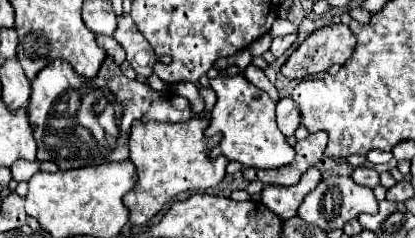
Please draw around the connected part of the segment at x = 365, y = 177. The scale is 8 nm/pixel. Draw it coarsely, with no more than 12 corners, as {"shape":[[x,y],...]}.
{"shape":[[357,167],[351,177],[373,189],[379,173],[373,167]]}

